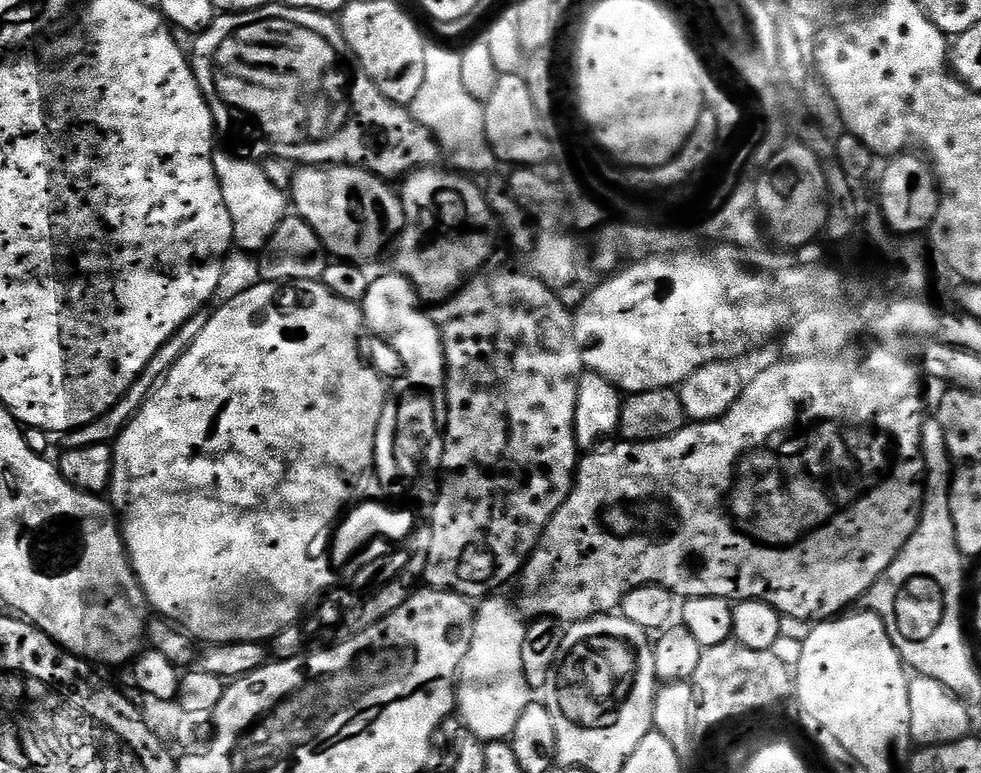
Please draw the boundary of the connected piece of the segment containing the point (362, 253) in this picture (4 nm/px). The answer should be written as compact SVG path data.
M309 164L291 173L290 204L324 243L333 257L344 262L365 262L380 256L404 228L404 207L391 183L367 168L351 164Z

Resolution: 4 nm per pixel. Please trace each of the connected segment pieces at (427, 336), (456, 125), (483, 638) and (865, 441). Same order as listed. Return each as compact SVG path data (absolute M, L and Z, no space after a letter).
M389 272L371 279L366 298L361 305L364 323L375 337L385 341L394 352L402 370L413 389L427 392L433 400L435 419L440 428L447 424L448 404L445 402L445 356L441 334L435 317L422 306L419 289L413 287L404 276Z
M425 43L426 78L422 78L422 90L410 105L412 117L426 130L432 132L436 143L452 159L451 167L464 174L488 172L498 164L496 155L484 133L484 105L465 89L462 83L462 62L459 51L451 52L440 44Z
M500 594L479 601L470 650L466 650L466 658L462 658L456 681L459 723L469 728L481 742L507 741L522 710L526 710L534 696L522 670L522 642L526 624L521 613L513 605L512 608Z
M868 348L865 352L856 351L849 350L839 352L836 356L815 356L814 358L798 358L797 360L780 358L777 364L772 364L769 368L762 369L753 380L749 379L745 383L744 389L740 392L740 397L734 402L734 406L730 406L730 410L726 415L719 416L717 420L689 423L682 430L678 430L661 440L620 442L617 448L612 448L609 452L596 450L591 454L585 455L588 457L585 460L583 457L579 461L572 485L572 493L568 495L568 500L562 502L562 506L550 518L546 530L540 535L539 542L536 543L536 549L529 554L528 560L525 562L518 577L518 585L520 584L521 588L520 604L518 603L519 611L528 618L551 618L557 622L565 622L564 620L568 620L567 622L589 620L592 616L603 616L605 614L615 613L619 609L620 603L624 600L625 594L631 588L641 588L647 584L657 584L659 588L670 590L672 595L677 598L710 598L713 596L714 598L722 598L729 602L760 600L763 604L769 604L773 610L779 612L781 617L788 619L789 616L792 620L819 622L841 615L849 607L847 604L851 600L859 601L863 597L868 587L887 570L890 562L894 562L894 558L902 550L902 546L906 546L910 534L914 534L914 530L920 521L920 505L924 499L924 485L922 483L924 479L924 460L920 457L920 443L922 442L922 430L926 423L926 415L924 416L924 400L920 397L921 373L915 367L912 369L898 353L891 352L888 348Z

